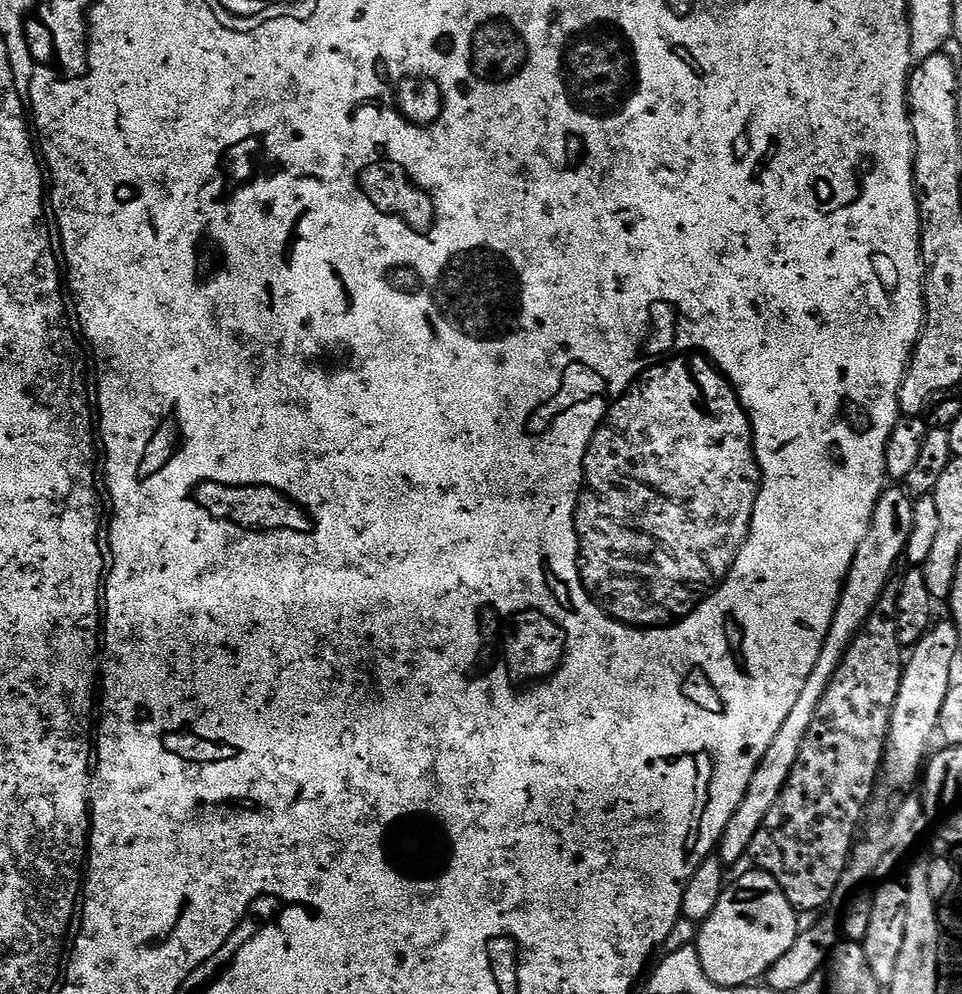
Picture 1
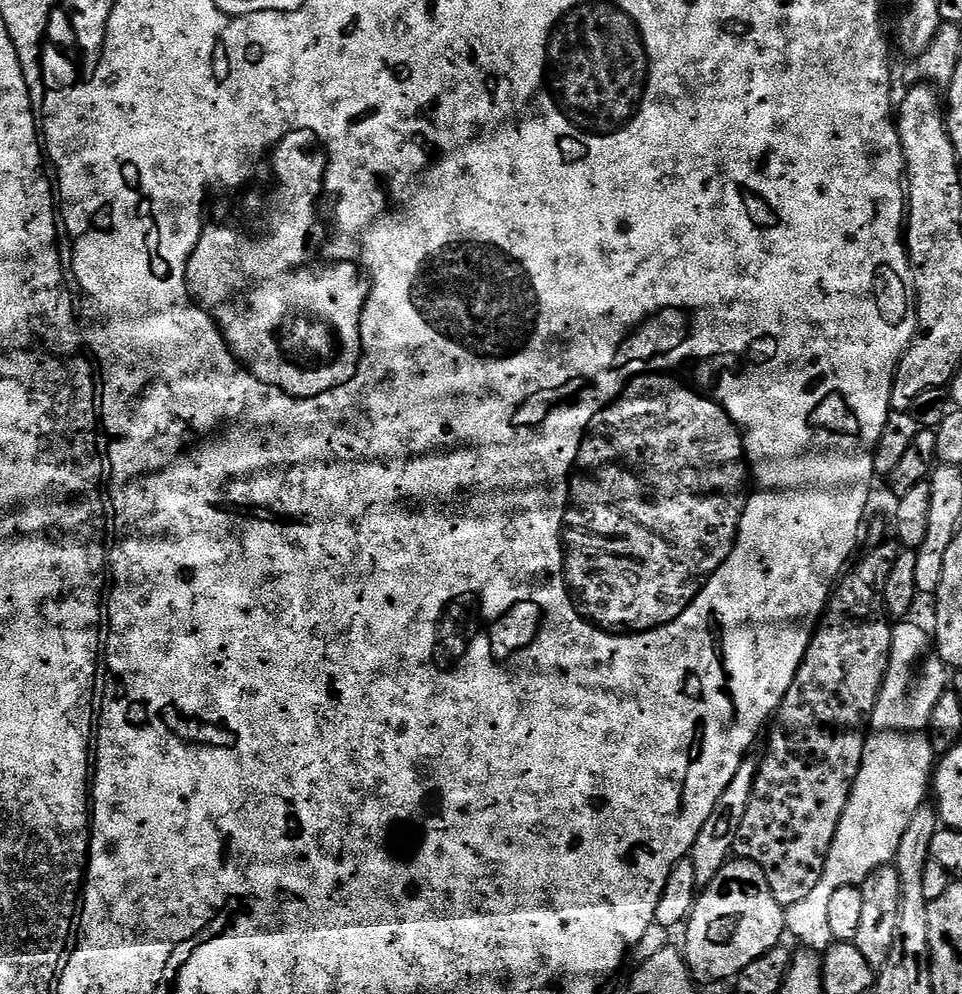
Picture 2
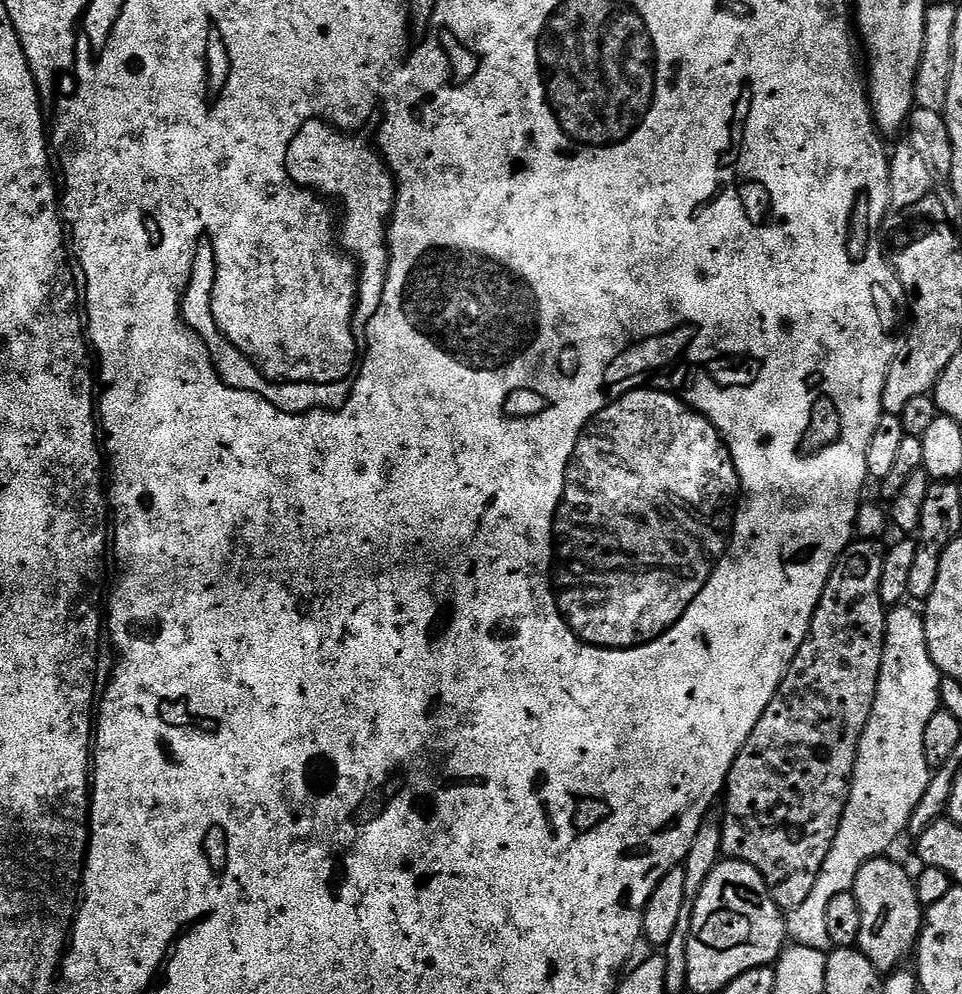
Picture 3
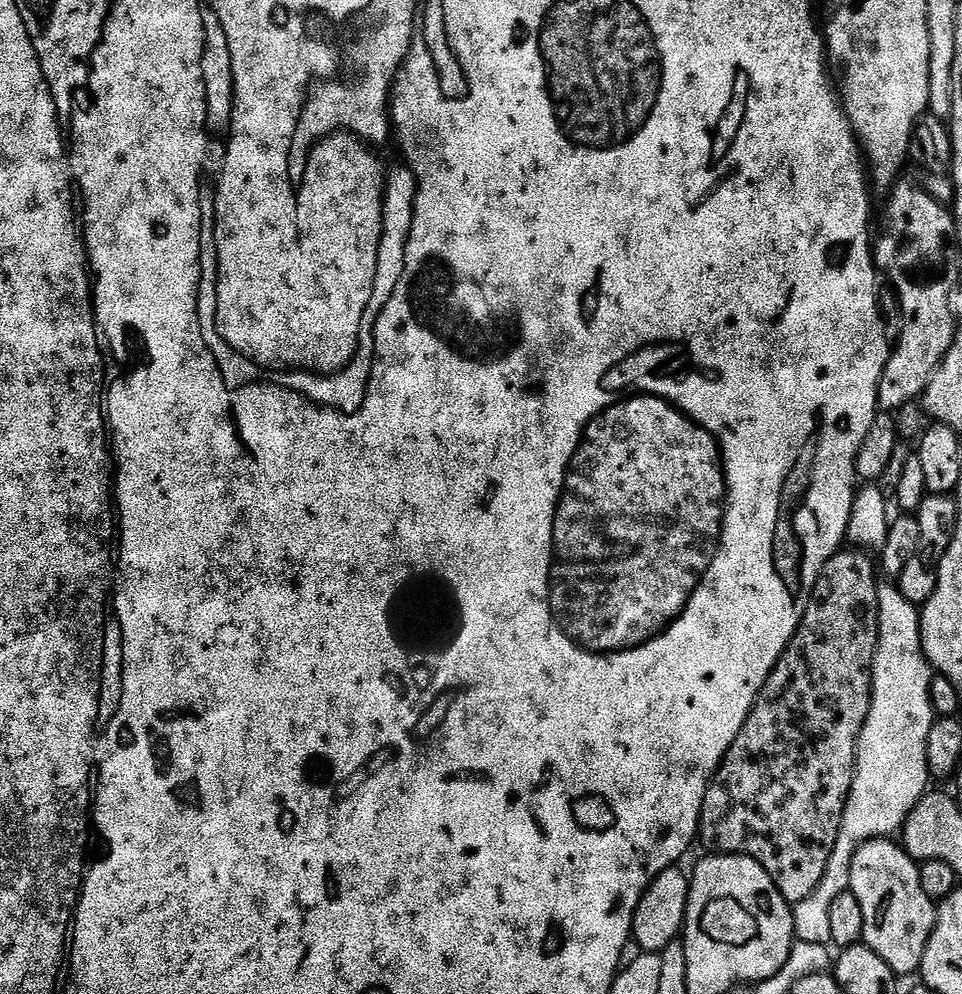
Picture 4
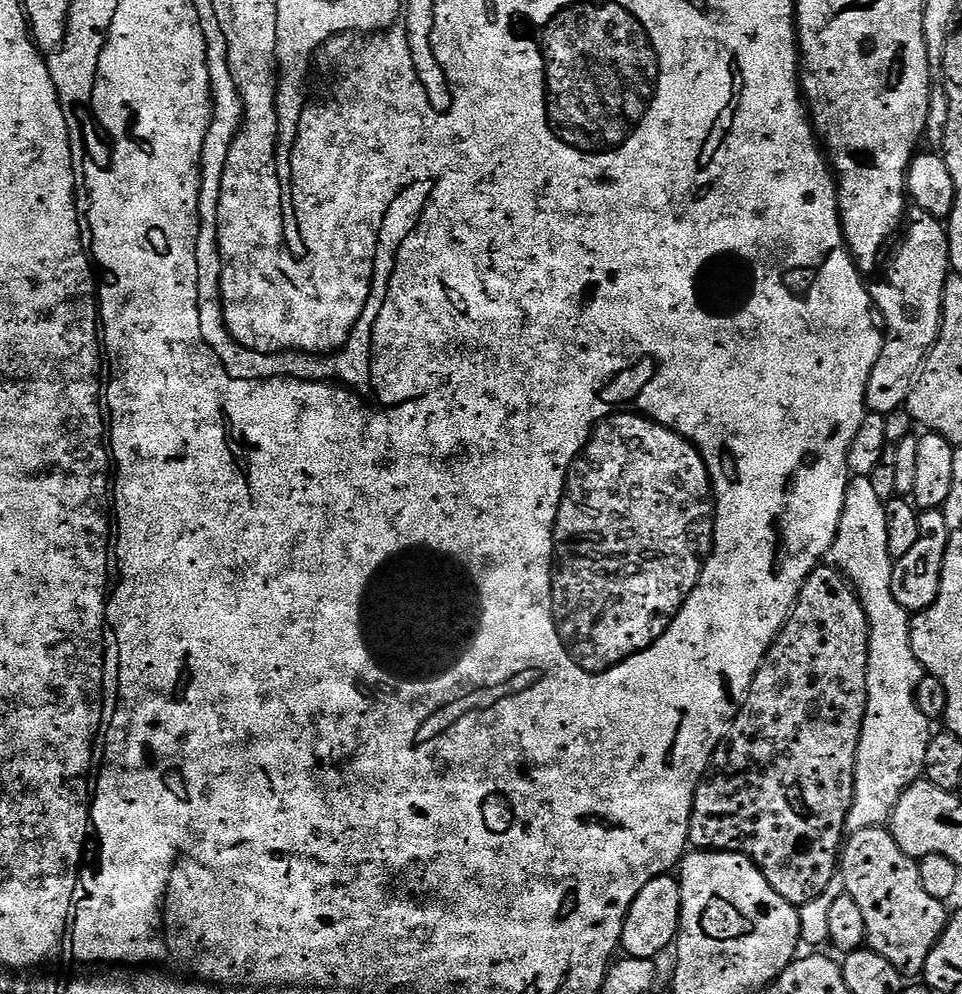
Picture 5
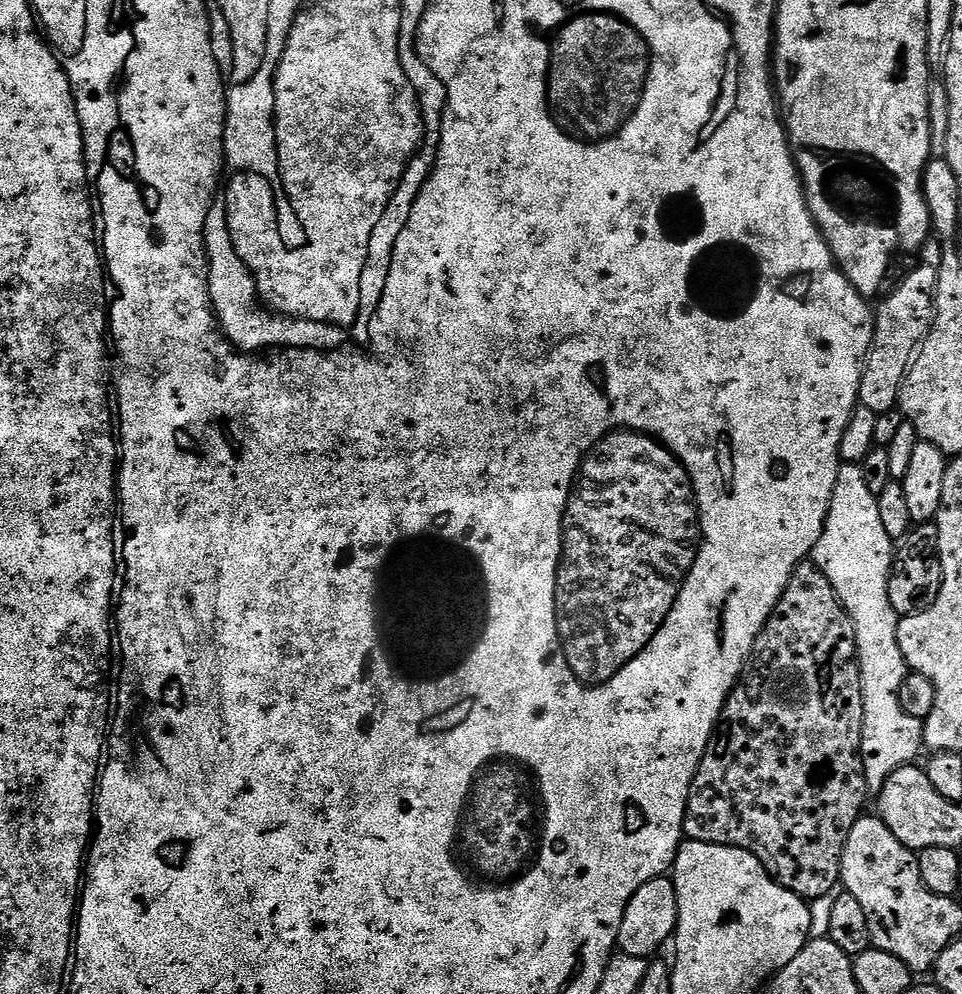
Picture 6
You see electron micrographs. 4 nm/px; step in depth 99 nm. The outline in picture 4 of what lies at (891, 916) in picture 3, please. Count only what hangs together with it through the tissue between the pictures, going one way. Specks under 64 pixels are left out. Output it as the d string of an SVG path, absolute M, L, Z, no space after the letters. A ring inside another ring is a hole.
M891 839L871 840L862 845L854 854L850 866L849 889L858 898L862 906L862 918L864 919L863 943L868 945L882 962L890 966L890 970L896 972L897 977L905 978L913 972L919 973L920 963L926 954L926 946L930 942L930 934L936 925L937 905L922 890L922 878L920 877L920 864L913 860L899 843Z

